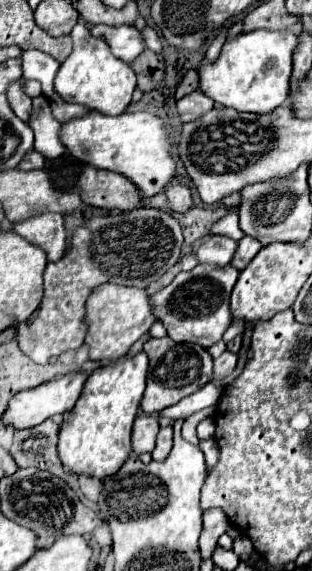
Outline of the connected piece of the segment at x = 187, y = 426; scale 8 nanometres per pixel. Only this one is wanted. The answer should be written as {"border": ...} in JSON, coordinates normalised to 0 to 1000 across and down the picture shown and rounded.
{"border":[[[673,713],[673,722],[628,722],[606,729],[593,736],[590,744],[583,744],[583,765],[590,765],[603,776],[635,779],[635,776],[641,776],[641,772],[635,772],[635,765],[628,765],[628,748],[635,741],[663,730],[686,729],[686,725],[686,718]]]}

